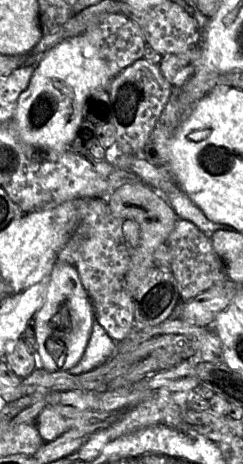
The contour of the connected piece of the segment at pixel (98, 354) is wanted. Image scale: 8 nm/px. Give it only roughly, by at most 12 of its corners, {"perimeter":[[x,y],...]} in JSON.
{"perimeter":[[94,320],[82,358],[67,372],[81,375],[114,356],[117,342]]}

